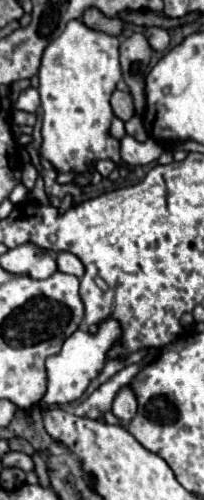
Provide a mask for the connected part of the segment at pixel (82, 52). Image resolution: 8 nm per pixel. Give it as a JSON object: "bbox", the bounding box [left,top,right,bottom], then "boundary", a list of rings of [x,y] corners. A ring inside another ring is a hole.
{"bbox":[37,20,131,172],"boundary":[[[71,20],[63,34],[45,48],[37,76],[43,108],[41,154],[57,172],[93,172],[97,160],[113,160],[117,166],[131,168],[119,156],[119,140],[107,134],[113,120],[109,98],[121,80],[119,40],[115,36],[97,32],[81,20]]]}

